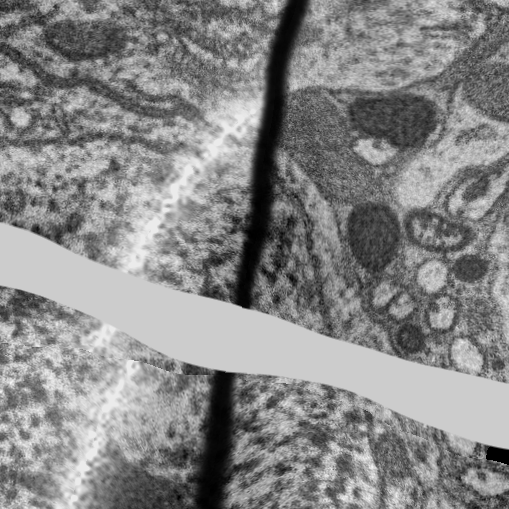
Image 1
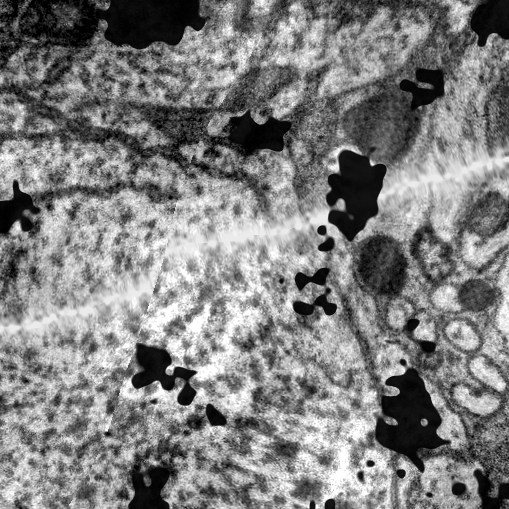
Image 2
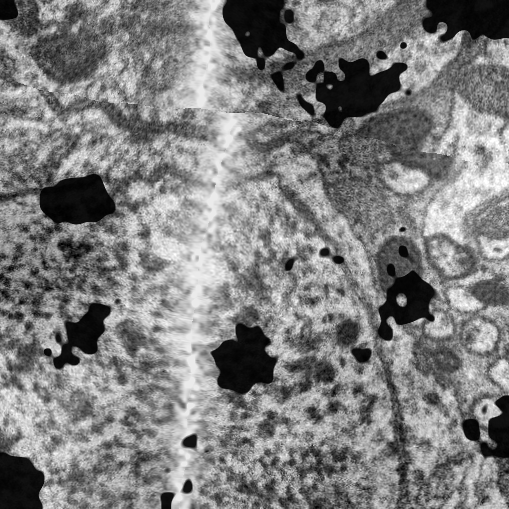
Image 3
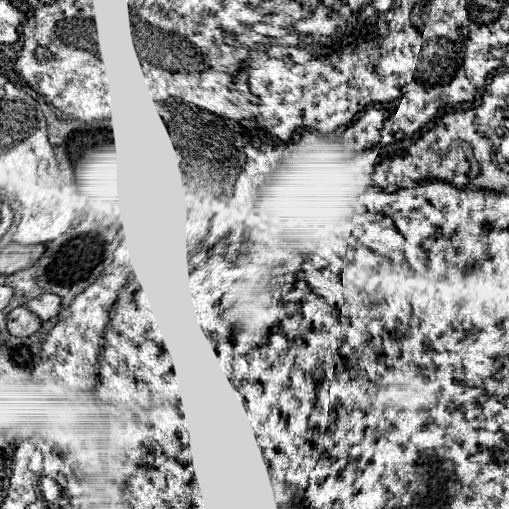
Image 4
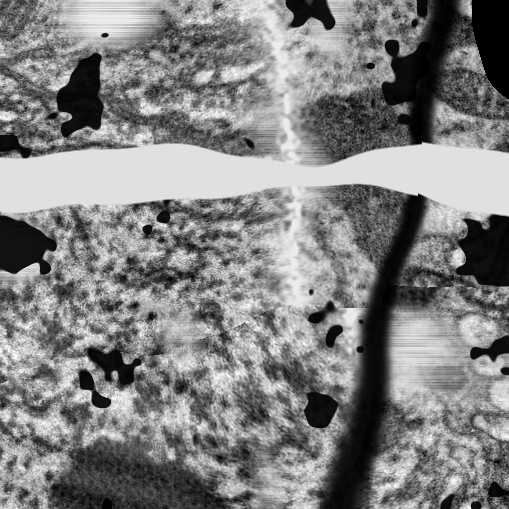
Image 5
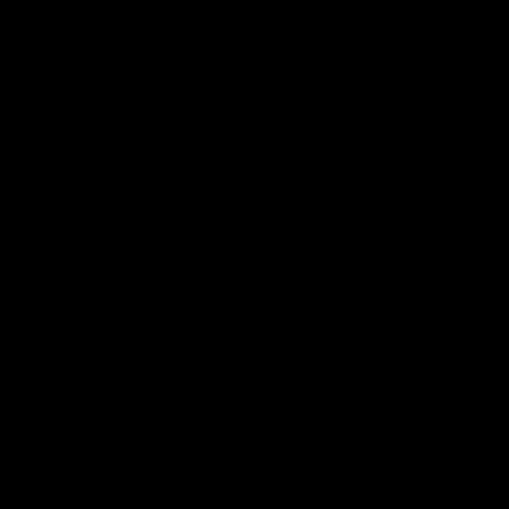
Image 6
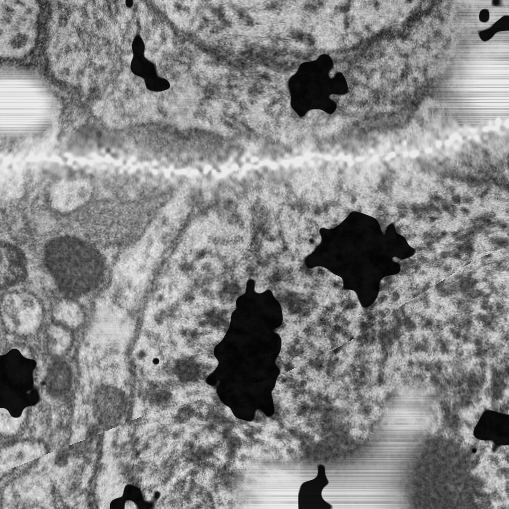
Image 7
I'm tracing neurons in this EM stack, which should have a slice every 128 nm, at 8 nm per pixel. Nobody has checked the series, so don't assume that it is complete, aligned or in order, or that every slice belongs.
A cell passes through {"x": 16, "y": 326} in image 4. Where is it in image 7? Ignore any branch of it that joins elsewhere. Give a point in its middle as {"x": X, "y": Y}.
{"x": 57, "y": 339}

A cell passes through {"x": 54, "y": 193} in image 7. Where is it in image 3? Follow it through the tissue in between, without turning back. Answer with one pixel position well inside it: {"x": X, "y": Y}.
{"x": 404, "y": 180}

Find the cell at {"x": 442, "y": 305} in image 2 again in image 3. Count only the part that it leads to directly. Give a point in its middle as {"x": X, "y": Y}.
{"x": 462, "y": 299}

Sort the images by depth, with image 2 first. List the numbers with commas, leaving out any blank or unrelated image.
2, 3, 4, 1, 5, 7

